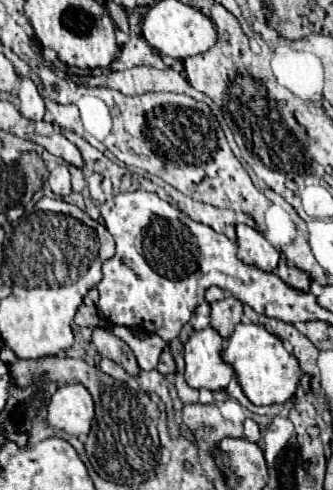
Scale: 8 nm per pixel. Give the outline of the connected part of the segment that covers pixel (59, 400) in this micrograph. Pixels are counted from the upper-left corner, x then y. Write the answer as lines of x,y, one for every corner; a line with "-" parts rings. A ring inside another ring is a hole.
79,383
61,385
51,397
47,423
57,429
63,429
77,437
85,437
91,429
93,417
93,397

